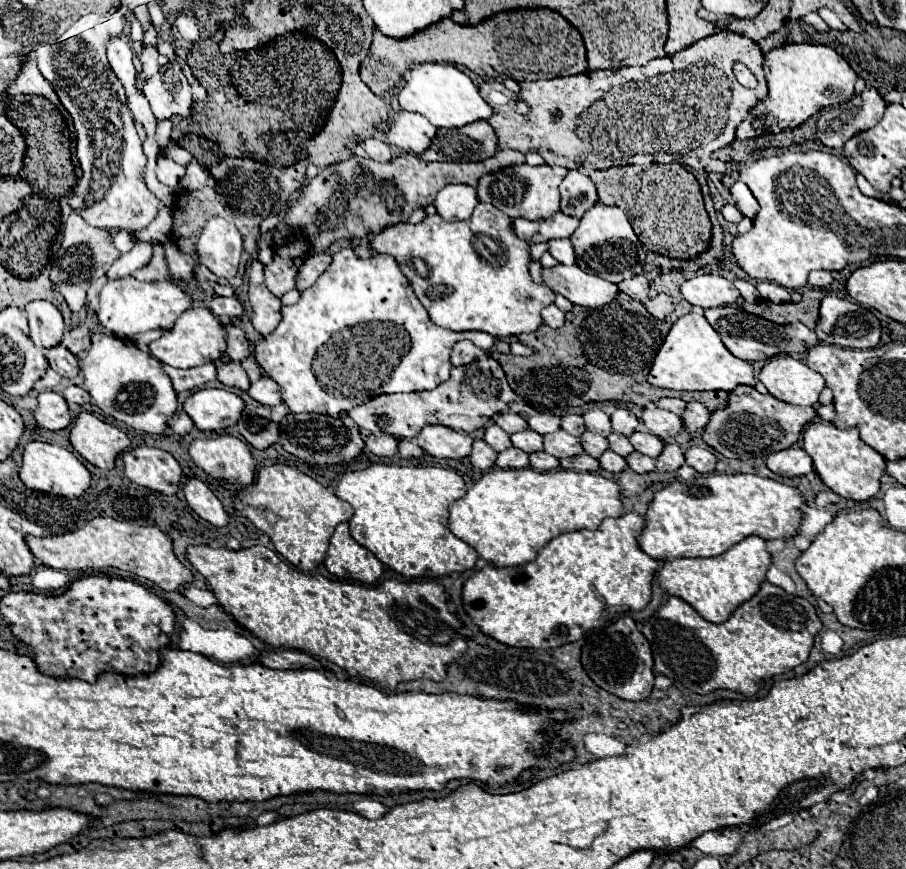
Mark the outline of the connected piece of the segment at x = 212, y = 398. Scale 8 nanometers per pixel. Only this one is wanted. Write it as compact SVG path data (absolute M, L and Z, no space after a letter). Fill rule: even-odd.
M223 388L197 390L183 404L183 410L203 432L217 432L235 425L243 408L245 408L243 398Z

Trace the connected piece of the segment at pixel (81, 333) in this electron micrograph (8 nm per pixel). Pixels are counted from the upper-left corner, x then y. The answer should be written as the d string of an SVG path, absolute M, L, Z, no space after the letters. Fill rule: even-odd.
M77 326L77 328L69 330L69 332L65 332L61 346L65 346L69 352L73 352L77 356L79 352L89 350L89 346L91 346L89 336L91 336L91 332L89 332L87 326Z

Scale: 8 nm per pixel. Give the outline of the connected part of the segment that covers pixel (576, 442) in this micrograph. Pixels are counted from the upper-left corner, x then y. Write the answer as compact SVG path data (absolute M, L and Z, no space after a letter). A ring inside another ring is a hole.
M557 430L553 434L545 434L545 452L555 456L555 458L569 458L583 454L581 440L577 436L567 434L565 430Z

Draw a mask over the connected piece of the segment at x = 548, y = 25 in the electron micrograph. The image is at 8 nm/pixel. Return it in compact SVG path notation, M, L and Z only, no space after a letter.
M531 8L499 12L477 26L461 26L451 18L443 18L405 40L395 40L375 30L371 50L361 62L361 80L373 90L373 94L381 96L395 88L405 70L423 62L461 64L485 78L513 78L517 82L587 72L585 46L577 28L553 10Z

